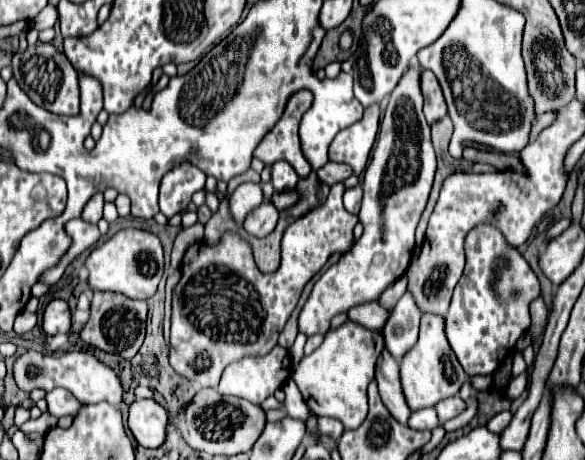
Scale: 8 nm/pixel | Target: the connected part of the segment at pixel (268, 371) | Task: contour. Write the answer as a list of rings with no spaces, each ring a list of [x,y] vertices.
[[[275,347],[263,357],[243,357],[239,361],[229,363],[221,375],[217,389],[219,389],[219,393],[235,395],[235,397],[241,397],[241,399],[247,399],[247,401],[259,405],[263,399],[273,395],[287,381],[289,375],[291,375],[289,351],[283,347]]]

